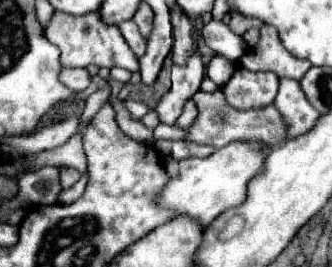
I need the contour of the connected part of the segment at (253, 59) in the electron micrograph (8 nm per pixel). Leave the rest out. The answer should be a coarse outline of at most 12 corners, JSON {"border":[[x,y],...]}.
{"border":[[275,27],[241,57],[249,71],[299,81],[309,63],[283,47]]}

